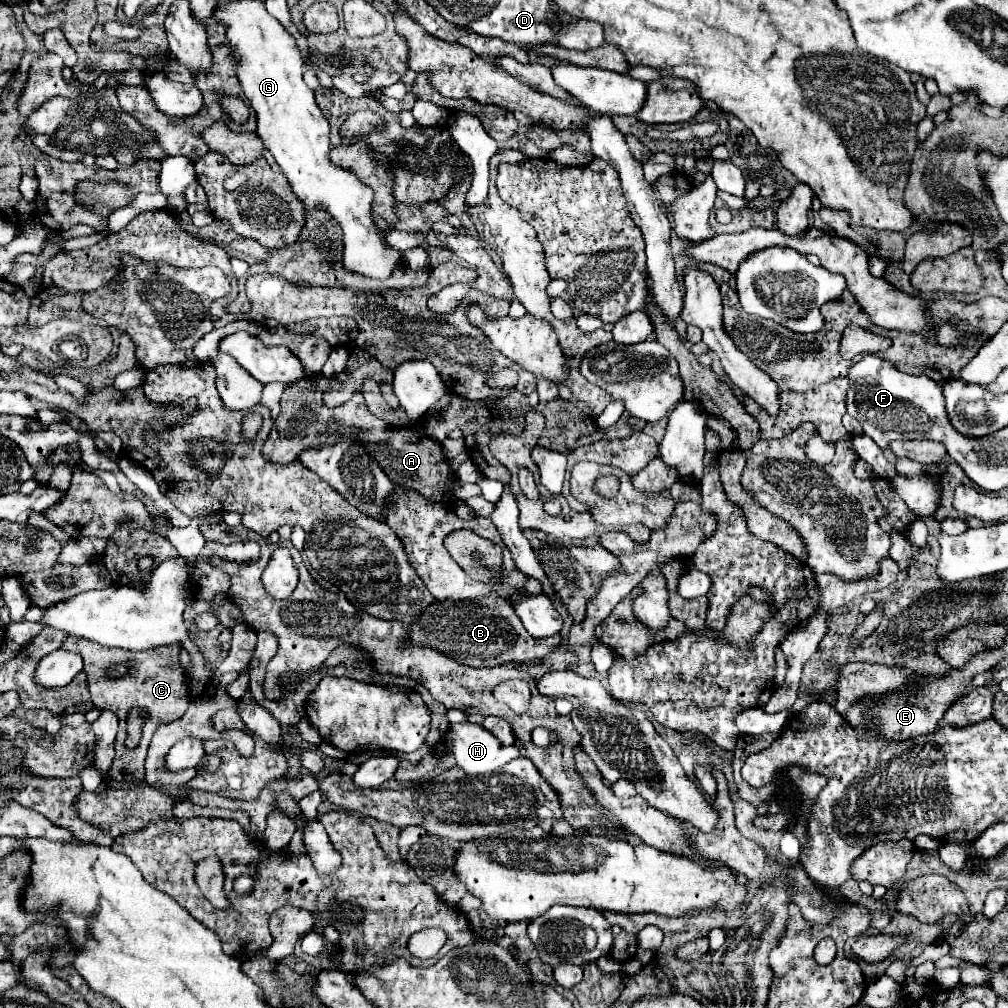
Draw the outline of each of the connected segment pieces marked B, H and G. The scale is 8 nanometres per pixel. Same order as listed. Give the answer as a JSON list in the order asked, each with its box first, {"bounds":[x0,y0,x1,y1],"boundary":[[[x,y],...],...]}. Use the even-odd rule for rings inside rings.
[{"bounds":[408,591,560,667],"boundary":[[[494,591],[468,603],[436,601],[420,615],[418,623],[408,625],[408,631],[412,633],[412,641],[420,641],[420,645],[432,645],[446,657],[470,667],[496,667],[510,665],[512,661],[540,659],[546,657],[560,641],[560,637],[530,637],[524,625],[520,625],[514,607]]]},{"bounds":[446,721,520,775],"boundary":[[[472,721],[450,723],[446,737],[450,741],[450,751],[454,753],[456,763],[468,775],[496,771],[498,767],[516,759],[520,753],[518,745],[500,745],[500,741],[486,727]]]},{"bounds":[214,1,402,279],"boundary":[[[226,1],[218,5],[218,11],[214,13],[214,21],[228,25],[228,43],[232,45],[232,53],[236,57],[238,65],[238,77],[244,89],[244,95],[248,97],[250,105],[256,109],[258,115],[258,137],[264,143],[264,149],[268,149],[286,175],[292,193],[304,203],[306,209],[320,209],[328,213],[342,229],[342,263],[346,271],[372,277],[372,279],[388,279],[398,267],[402,267],[402,251],[394,249],[386,237],[382,235],[382,229],[374,223],[372,215],[372,201],[374,201],[374,191],[364,185],[354,171],[344,169],[340,165],[334,165],[328,159],[328,153],[332,149],[330,145],[330,123],[322,115],[320,107],[316,105],[312,89],[304,83],[302,79],[302,55],[300,49],[296,47],[294,37],[282,27],[278,19],[274,19],[266,9],[262,1]]]}]

